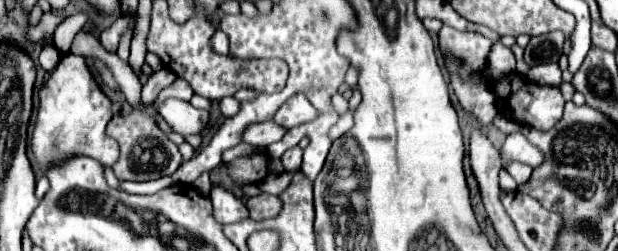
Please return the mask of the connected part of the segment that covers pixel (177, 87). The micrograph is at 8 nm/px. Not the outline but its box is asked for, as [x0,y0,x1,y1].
[150,79,194,111]

